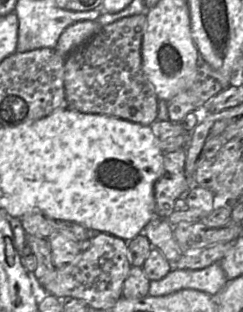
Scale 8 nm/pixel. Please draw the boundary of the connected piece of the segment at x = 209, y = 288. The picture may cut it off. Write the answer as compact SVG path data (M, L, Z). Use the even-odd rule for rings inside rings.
M220 262L202 269L172 269L160 280L150 281L150 296L164 296L181 289L195 289L210 295L218 294L226 285L227 277Z

